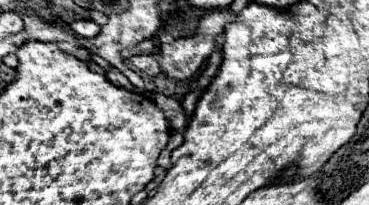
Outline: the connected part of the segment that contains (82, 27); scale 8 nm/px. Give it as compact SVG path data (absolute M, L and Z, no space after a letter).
M78 19L78 21L70 23L70 29L72 29L74 33L82 35L82 37L94 37L94 35L98 35L98 31L100 31L100 27L98 27L96 23L90 23L90 21L86 21L86 19Z

